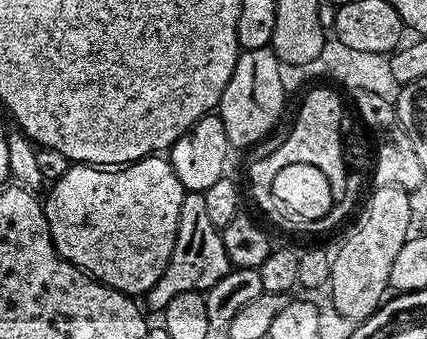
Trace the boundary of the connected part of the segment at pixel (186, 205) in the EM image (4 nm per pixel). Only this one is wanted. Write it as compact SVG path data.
M202 192L184 193L181 204L181 216L177 228L177 240L173 244L173 252L161 280L153 284L153 288L145 295L145 306L148 311L161 312L173 300L173 296L181 296L181 292L210 290L217 280L221 280L232 269L229 256L225 252L222 233L209 220L205 209L205 196Z

